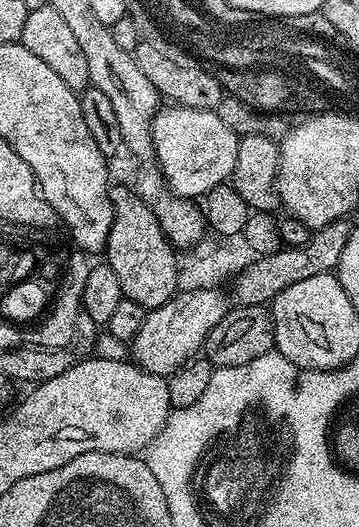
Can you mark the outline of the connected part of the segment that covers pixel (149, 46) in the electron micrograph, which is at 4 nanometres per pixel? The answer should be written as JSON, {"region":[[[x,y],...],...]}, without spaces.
{"region":[[[139,40],[133,51],[134,62],[144,76],[156,87],[159,98],[184,108],[217,110],[224,96],[224,90],[214,73],[201,60],[172,42]]]}

